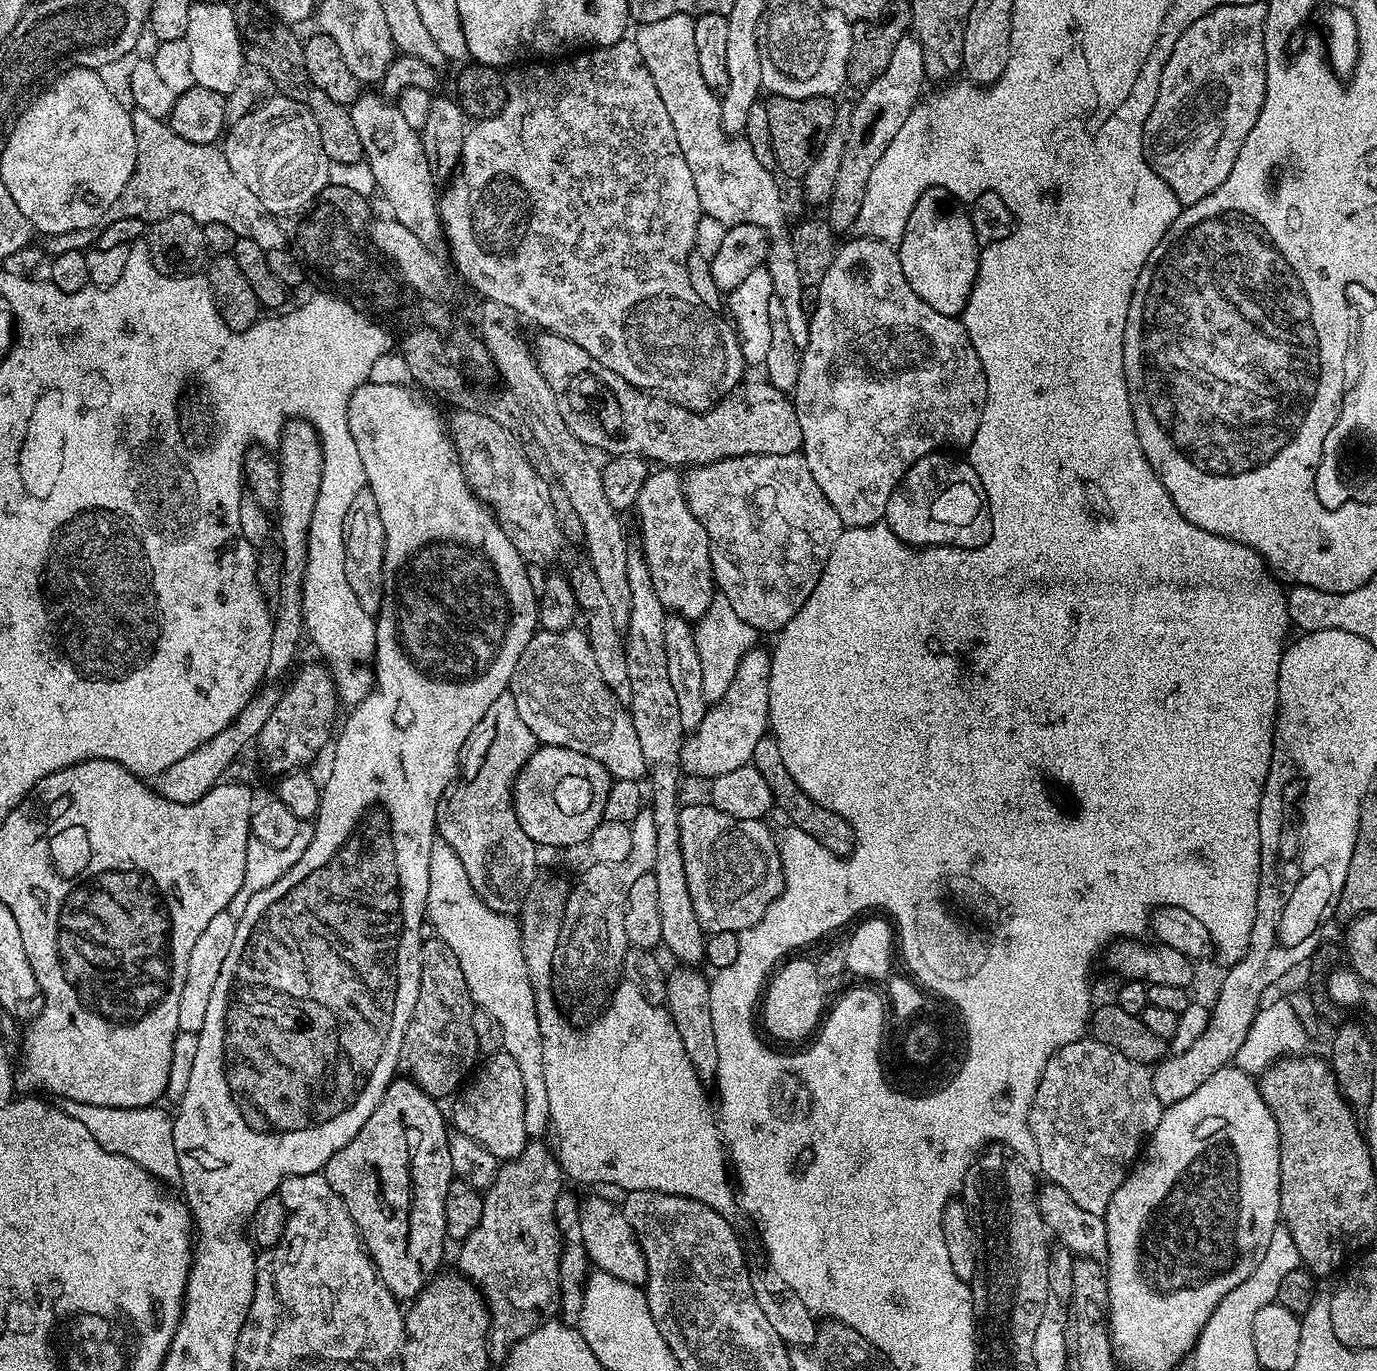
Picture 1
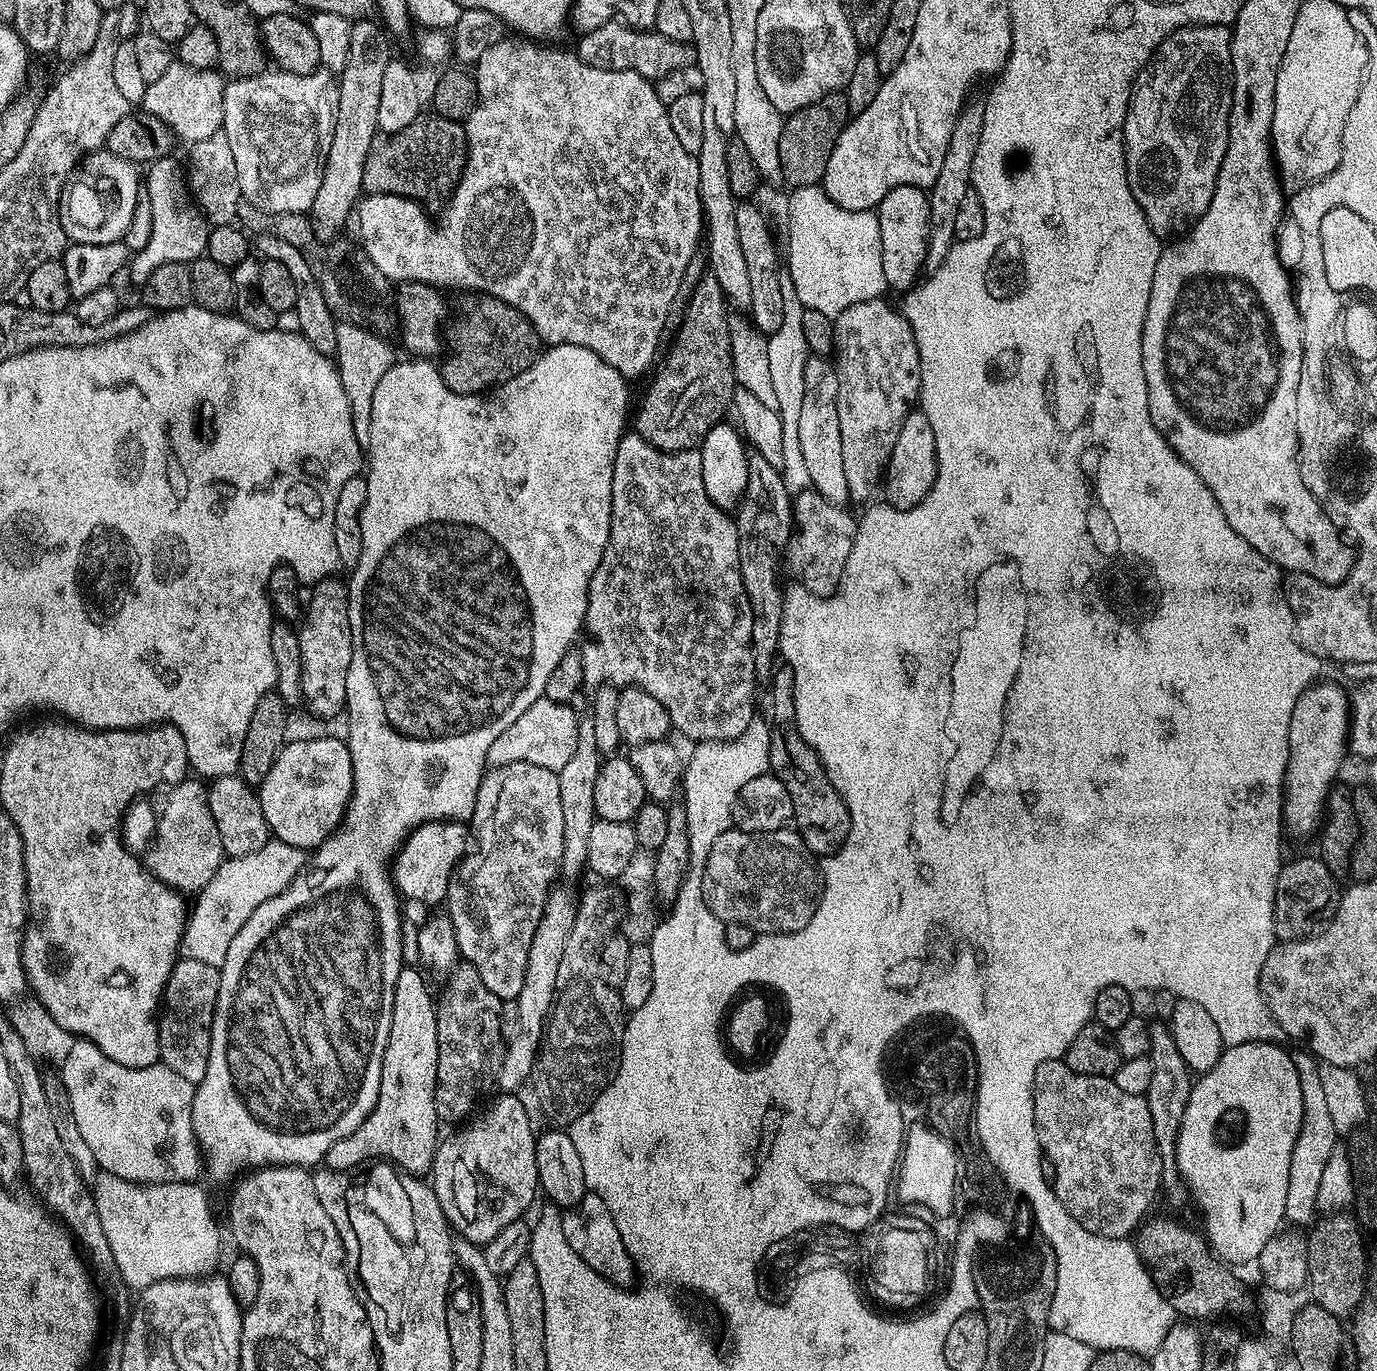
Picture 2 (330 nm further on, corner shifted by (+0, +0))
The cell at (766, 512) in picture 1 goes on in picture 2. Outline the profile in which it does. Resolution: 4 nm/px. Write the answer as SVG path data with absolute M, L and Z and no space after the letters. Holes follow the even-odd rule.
M807 490L794 496L795 525L789 538L786 551L786 568L793 572L795 579L808 587L813 596L830 596L840 584L842 574L846 570L846 562L850 558L850 550L856 537L857 517L851 516L847 507L832 504L815 490Z

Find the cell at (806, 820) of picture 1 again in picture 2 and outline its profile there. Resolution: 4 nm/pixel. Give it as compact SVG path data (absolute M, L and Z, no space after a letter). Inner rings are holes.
M780 666L770 677L772 684L772 712L788 724L775 725L770 738L771 775L777 776L790 794L795 831L800 833L802 842L817 858L827 858L844 846L850 834L852 819L834 786L828 777L828 771L822 766L818 754L796 731L796 711L794 710L794 674L787 666Z

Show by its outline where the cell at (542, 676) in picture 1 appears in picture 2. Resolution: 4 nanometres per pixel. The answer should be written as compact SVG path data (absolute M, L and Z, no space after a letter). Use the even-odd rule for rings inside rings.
M535 700L520 717L498 738L494 738L488 751L488 764L493 768L510 766L510 762L530 762L534 766L546 766L546 770L560 773L562 766L570 762L574 746L578 746L580 720L571 703L559 704L553 700Z

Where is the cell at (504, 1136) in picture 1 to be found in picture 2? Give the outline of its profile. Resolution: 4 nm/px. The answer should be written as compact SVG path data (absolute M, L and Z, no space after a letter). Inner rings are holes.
M500 1094L497 1097L480 1117L477 1115L456 1130L461 1132L439 1141L430 1173L449 1225L457 1233L460 1231L463 1239L481 1246L489 1244L506 1226L521 1219L525 1215L523 1212L535 1202L540 1188L537 1133L532 1132L532 1120L519 1095Z

